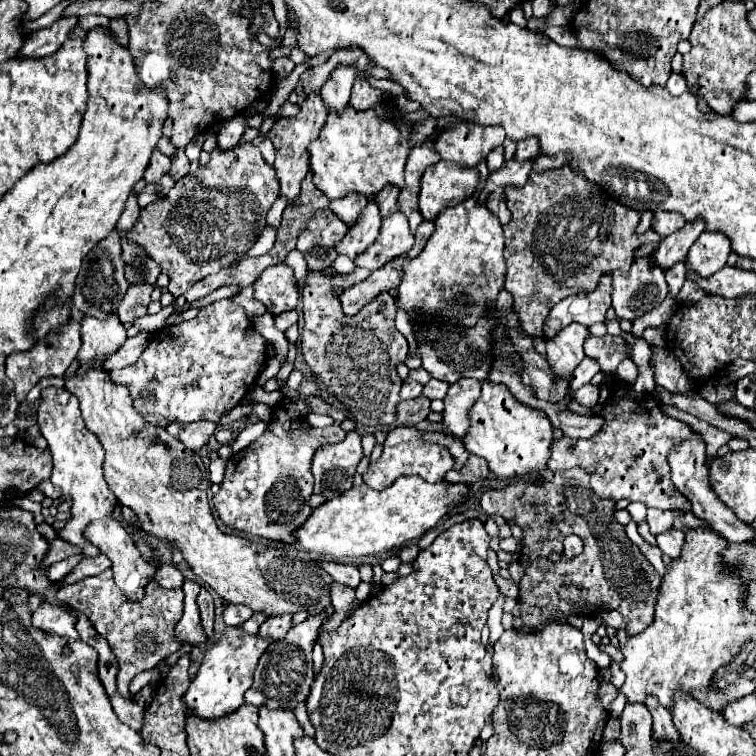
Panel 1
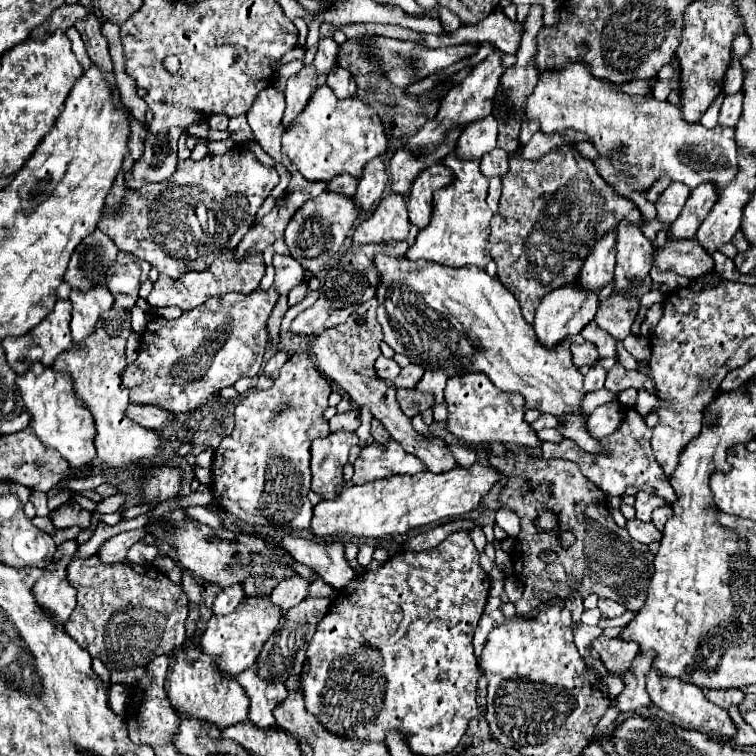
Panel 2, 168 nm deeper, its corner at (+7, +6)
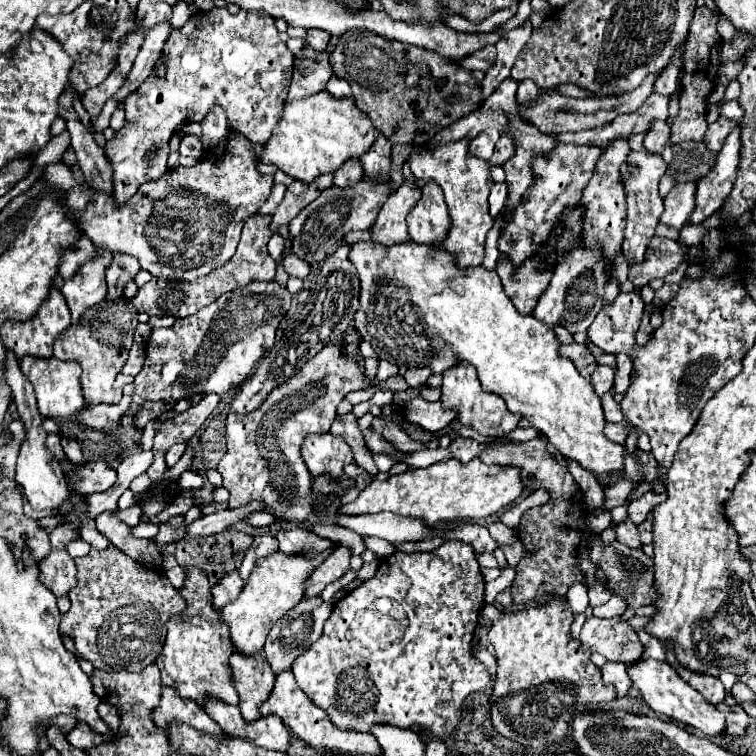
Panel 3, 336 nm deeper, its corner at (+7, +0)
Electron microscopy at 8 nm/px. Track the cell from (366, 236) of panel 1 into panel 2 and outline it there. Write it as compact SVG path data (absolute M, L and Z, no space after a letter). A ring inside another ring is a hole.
M373 158L373 162L365 166L365 174L361 174L357 194L353 196L361 212L369 212L373 208L373 204L381 198L387 182L389 182L389 174L387 174L385 160Z

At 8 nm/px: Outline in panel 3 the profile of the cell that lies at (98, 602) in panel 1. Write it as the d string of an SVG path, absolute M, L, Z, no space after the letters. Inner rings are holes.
M109 546L105 550L93 548L87 556L77 558L77 580L77 586L69 592L71 608L61 616L61 634L73 638L77 654L89 660L97 670L105 672L141 672L145 666L153 664L165 644L167 620L185 610L185 598L173 588L167 576L161 570L133 562L133 558L125 556L121 550Z

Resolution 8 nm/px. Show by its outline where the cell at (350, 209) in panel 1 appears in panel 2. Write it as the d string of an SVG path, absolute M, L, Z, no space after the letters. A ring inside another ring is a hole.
M339 174L337 178L333 178L333 182L329 182L329 188L331 192L337 192L337 194L343 194L343 196L353 196L355 190L357 190L357 178L349 178L349 174Z

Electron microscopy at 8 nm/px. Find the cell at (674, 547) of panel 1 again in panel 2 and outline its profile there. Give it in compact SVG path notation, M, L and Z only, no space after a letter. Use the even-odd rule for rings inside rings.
M637 518L627 520L625 530L629 532L631 538L635 538L641 544L651 544L653 540L661 540L661 532L651 522L641 522Z

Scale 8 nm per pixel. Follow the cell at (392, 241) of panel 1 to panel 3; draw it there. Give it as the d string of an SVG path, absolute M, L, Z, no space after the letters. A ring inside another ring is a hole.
M403 182L383 204L375 224L363 232L345 234L345 240L351 244L359 240L377 240L379 244L385 244L385 246L409 242L405 216L419 200L419 196L421 196L419 188L415 188L411 182Z

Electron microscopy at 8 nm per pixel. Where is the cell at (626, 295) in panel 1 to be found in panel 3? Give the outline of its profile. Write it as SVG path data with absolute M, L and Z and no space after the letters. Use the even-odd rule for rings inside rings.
M645 150L629 152L625 164L621 164L621 178L625 184L625 198L627 198L627 216L625 216L625 244L623 256L629 266L639 264L645 260L645 252L649 242L655 234L655 226L659 224L659 216L663 212L663 198L659 196L659 180L665 174L667 164L657 154L649 154Z

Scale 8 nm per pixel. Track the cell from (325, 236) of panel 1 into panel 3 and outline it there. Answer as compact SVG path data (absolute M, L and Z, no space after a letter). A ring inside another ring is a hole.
M385 178L385 184L377 186L373 180L361 180L361 184L355 184L353 188L327 188L317 200L313 200L309 206L301 210L301 214L289 224L289 234L293 240L293 254L297 254L301 260L309 262L311 266L321 264L327 256L331 256L339 244L341 238L351 230L367 230L373 226L377 212L381 210L381 204L391 194L389 178Z

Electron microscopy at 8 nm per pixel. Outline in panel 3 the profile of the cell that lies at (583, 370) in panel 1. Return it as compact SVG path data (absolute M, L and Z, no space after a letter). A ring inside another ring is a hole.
M573 342L569 346L563 346L561 348L561 354L563 356L569 356L573 360L573 364L577 366L577 370L583 370L589 364L595 362L595 356L591 354L591 350L587 346L583 346L583 344L577 344L577 342Z

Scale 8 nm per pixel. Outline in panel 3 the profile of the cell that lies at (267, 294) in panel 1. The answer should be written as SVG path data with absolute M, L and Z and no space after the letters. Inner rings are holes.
M289 254L289 256L283 258L283 266L285 266L285 270L287 270L289 276L301 278L301 280L303 280L303 278L309 274L309 270L311 270L311 266L305 264L305 260L301 260L301 258L293 256L293 254Z

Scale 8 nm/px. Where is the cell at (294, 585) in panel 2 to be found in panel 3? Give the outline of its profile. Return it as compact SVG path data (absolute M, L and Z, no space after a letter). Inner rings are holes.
M337 546L331 556L327 556L325 562L305 580L305 596L317 596L327 584L345 576L350 570L350 558L349 548Z

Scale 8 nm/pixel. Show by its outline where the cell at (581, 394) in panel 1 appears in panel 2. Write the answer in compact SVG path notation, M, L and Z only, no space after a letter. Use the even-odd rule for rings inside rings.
M591 366L591 370L585 374L585 390L587 392L601 390L603 382L605 382L605 374L607 374L607 370L603 366Z

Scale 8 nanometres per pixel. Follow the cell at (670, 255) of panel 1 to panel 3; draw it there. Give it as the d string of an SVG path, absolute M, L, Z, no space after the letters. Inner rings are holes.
M739 128L737 132L729 134L729 140L725 140L715 168L697 182L695 192L695 210L689 216L691 224L701 224L705 218L709 218L713 212L721 208L721 200L731 192L733 188L733 176L737 176L737 156L739 152Z

